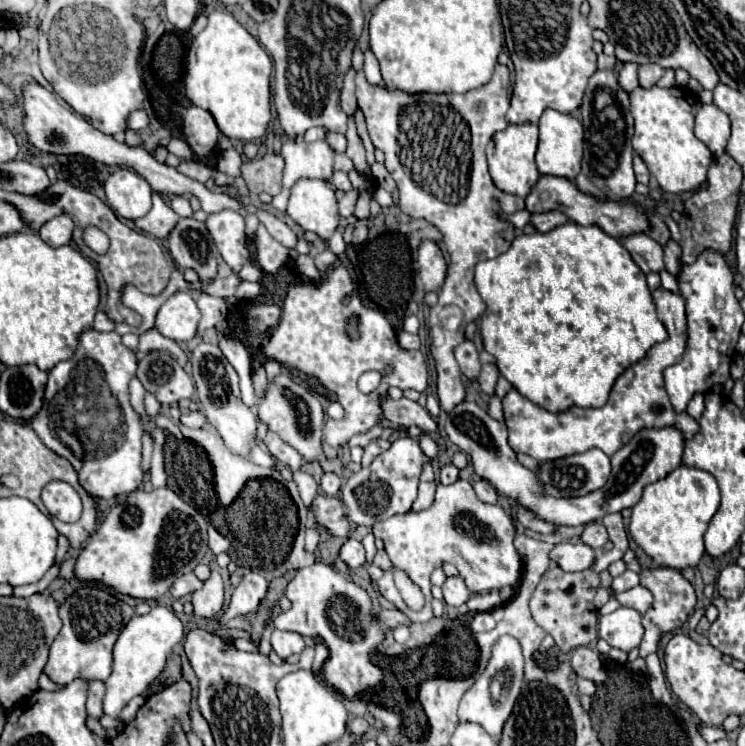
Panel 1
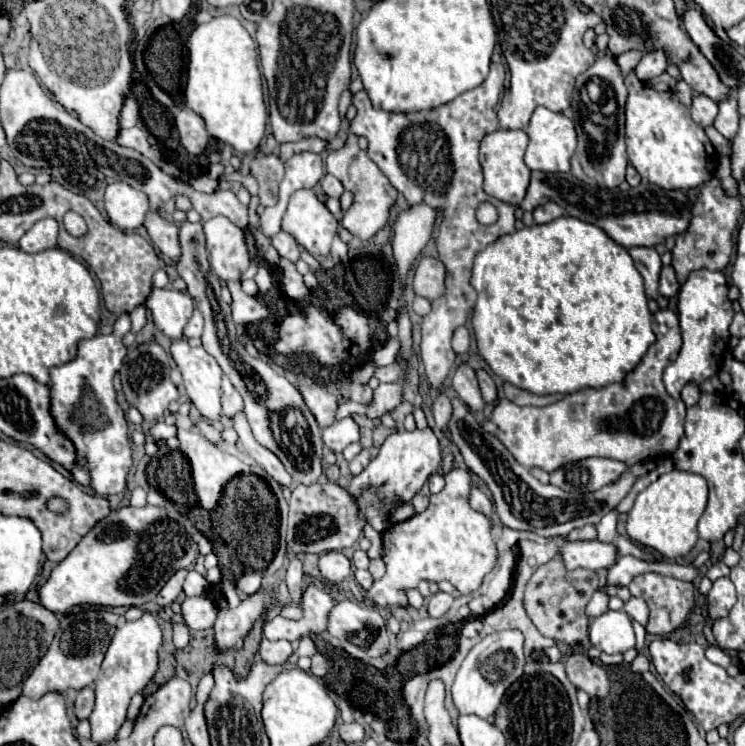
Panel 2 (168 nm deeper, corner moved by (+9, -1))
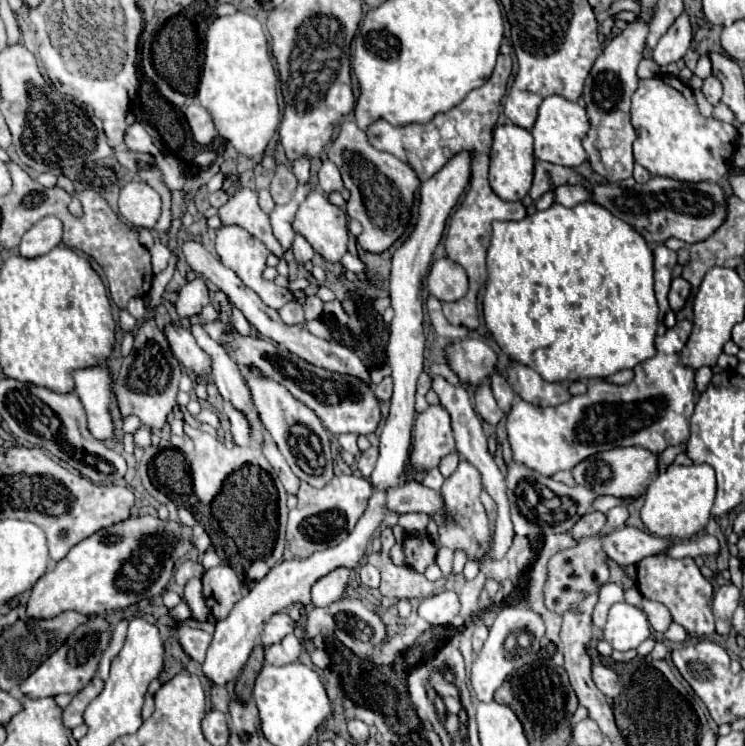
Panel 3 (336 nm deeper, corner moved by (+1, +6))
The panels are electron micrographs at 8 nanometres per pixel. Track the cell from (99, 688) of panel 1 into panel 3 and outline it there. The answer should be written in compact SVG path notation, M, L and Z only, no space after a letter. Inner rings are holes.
M96 675L72 701L70 701L70 705L64 709L64 713L62 713L62 725L66 727L66 729L74 729L74 727L78 727L78 725L82 725L82 713L84 713L84 709L88 707L88 703L102 691L102 687L104 687L104 681Z

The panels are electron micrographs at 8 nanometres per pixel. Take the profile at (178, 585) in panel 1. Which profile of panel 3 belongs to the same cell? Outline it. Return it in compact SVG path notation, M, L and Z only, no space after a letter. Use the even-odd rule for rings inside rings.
M182 561L176 565L174 579L178 585L186 585L192 577L202 577L202 573L204 573L204 567L198 561Z

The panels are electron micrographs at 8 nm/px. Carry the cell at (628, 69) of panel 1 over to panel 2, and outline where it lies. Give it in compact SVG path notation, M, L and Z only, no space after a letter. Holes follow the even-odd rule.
M624 52L620 56L616 56L616 64L620 66L622 76L626 76L628 72L634 70L634 66L638 64L638 60L642 58L642 52Z

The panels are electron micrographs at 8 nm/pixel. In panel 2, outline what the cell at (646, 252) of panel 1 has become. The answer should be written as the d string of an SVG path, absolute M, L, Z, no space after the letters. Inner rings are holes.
M646 246L630 248L628 254L632 256L634 266L644 278L644 288L646 288L648 298L658 298L658 274L662 268L660 254L654 248L646 248Z

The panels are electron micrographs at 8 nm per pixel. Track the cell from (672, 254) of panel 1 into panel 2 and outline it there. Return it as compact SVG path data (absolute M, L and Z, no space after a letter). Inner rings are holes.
M664 266L662 272L660 272L660 294L662 296L674 296L678 292L680 284L676 280L676 274L674 274L674 268L672 266Z

